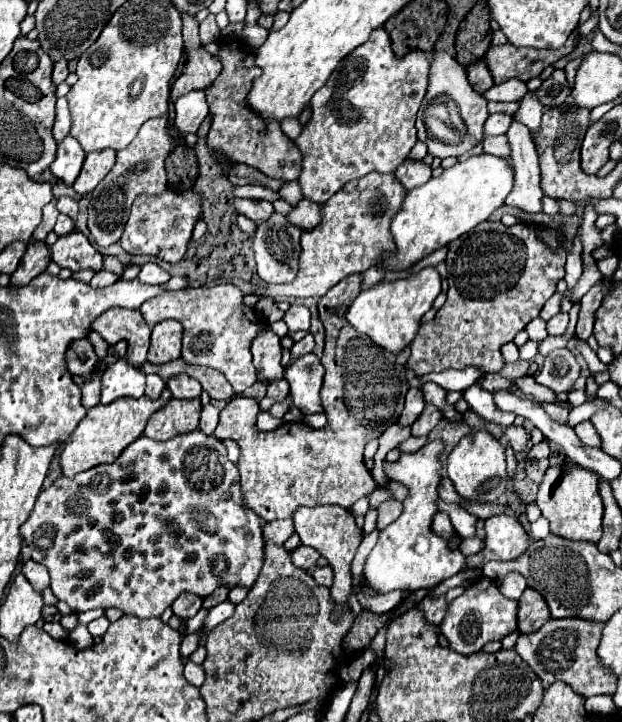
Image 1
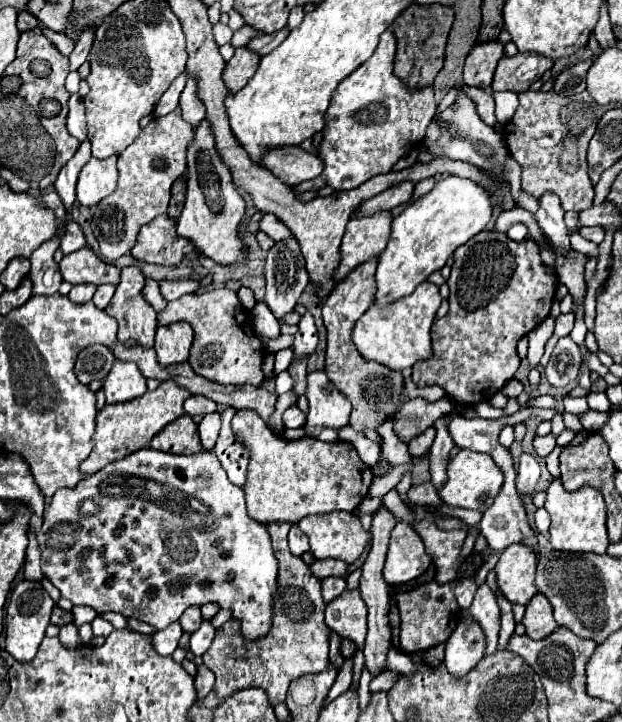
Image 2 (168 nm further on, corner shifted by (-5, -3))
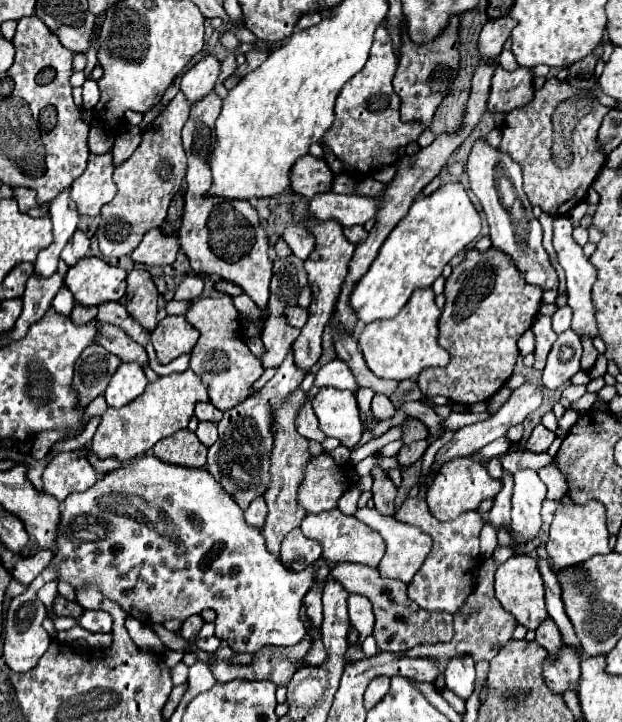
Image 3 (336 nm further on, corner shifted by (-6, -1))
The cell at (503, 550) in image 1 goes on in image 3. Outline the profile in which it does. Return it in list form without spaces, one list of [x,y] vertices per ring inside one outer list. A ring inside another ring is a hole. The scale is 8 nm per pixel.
[[[510,556],[506,562],[502,562],[496,570],[496,598],[500,604],[514,614],[518,624],[524,624],[530,630],[536,630],[536,626],[548,616],[546,604],[544,604],[544,586],[542,578],[536,566],[536,560],[532,556]]]

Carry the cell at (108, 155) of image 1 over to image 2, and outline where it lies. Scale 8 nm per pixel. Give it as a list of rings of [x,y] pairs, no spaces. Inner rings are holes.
[[[117,156],[105,160],[91,158],[79,172],[77,180],[77,202],[81,206],[95,206],[105,196],[115,192],[117,186]]]

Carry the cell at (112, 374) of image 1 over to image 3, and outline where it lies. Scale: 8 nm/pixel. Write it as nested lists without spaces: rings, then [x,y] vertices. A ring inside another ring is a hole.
[[[120,364],[116,374],[112,376],[106,392],[104,392],[108,406],[120,408],[120,406],[132,402],[134,398],[138,398],[144,392],[146,384],[148,384],[148,380],[144,376],[142,366],[138,366],[138,364]]]

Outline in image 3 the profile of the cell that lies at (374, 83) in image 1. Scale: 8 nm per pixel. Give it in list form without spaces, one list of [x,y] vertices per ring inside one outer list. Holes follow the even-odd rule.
[[[380,26],[374,34],[374,44],[366,66],[340,90],[336,100],[334,126],[324,134],[324,144],[332,148],[344,170],[368,174],[378,164],[390,164],[400,158],[408,142],[418,140],[418,136],[424,132],[424,124],[420,120],[400,120],[400,98],[392,88],[397,64],[398,57],[392,46],[392,38],[386,26]]]

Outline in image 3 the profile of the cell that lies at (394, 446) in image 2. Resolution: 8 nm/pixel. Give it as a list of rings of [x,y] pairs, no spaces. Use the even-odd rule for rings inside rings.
[[[376,394],[374,400],[372,400],[372,414],[374,414],[376,422],[382,422],[382,420],[390,420],[396,414],[396,408],[390,402],[390,398]]]

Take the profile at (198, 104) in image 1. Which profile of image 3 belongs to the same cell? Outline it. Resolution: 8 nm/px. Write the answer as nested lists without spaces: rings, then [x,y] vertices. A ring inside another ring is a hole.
[[[210,54],[182,76],[180,90],[184,92],[190,104],[196,104],[200,102],[200,98],[212,92],[218,74],[220,74],[220,62],[216,56]]]

